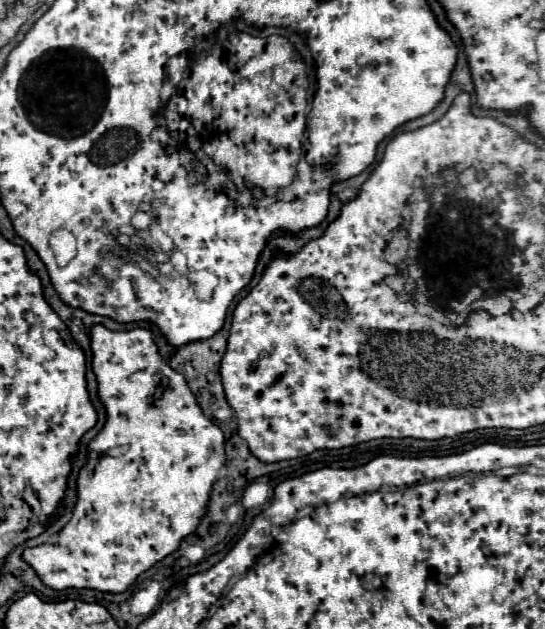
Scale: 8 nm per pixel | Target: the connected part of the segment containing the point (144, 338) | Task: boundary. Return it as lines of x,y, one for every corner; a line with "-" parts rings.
95,324
89,330
89,340
91,340
91,352
93,352
93,372
97,378
97,394
99,400
103,402
105,410
107,410
107,422
101,428
101,432
89,442
89,450
97,452
97,464
93,472
87,472
83,467
83,472
79,472
77,476
77,502
73,508
73,516
67,522
67,526
59,532
57,544
41,544
35,548
25,548
23,552
23,560
37,572
37,576
41,578
41,582
53,590
67,590
67,588
93,588
93,590
101,590
101,592
111,592
111,594
119,594
125,592
139,574
143,574
145,570
149,570
153,564
157,564
159,560
163,560
165,556
169,556
171,552
175,552
181,544
183,538
187,538
189,534
193,534
201,522
201,518
207,514
207,502
209,502
209,494
211,488
219,476
221,466
225,464
225,438
223,432
217,424
213,424
211,418
207,418
195,398
195,394
191,392
191,388
187,386
185,378
173,370
159,354
157,344
153,340
151,330
147,328
133,328
133,330
109,330
103,324

